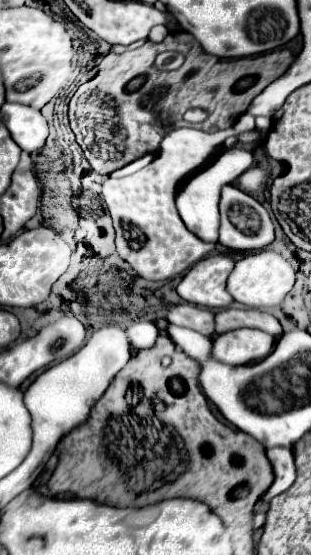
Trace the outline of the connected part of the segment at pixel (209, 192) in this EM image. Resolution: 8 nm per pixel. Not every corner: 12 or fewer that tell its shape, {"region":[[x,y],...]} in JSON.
{"region":[[232,147],[194,171],[176,197],[184,225],[218,241],[220,189],[254,157]]}

